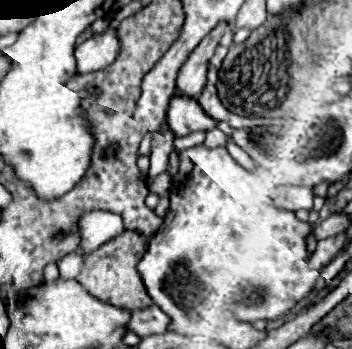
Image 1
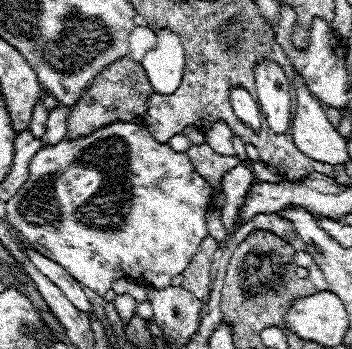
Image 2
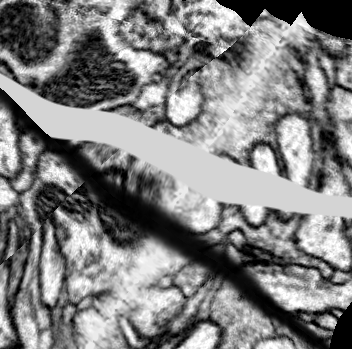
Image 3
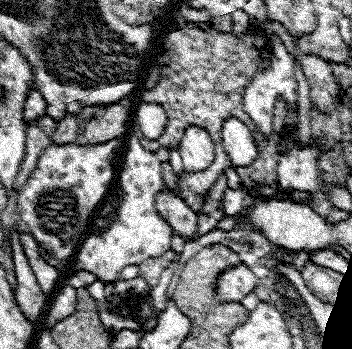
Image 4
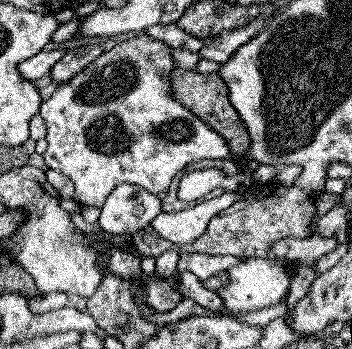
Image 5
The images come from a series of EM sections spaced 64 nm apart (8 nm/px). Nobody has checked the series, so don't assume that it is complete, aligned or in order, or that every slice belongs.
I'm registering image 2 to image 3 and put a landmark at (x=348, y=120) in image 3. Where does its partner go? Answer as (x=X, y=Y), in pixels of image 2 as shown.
(x=312, y=48)

